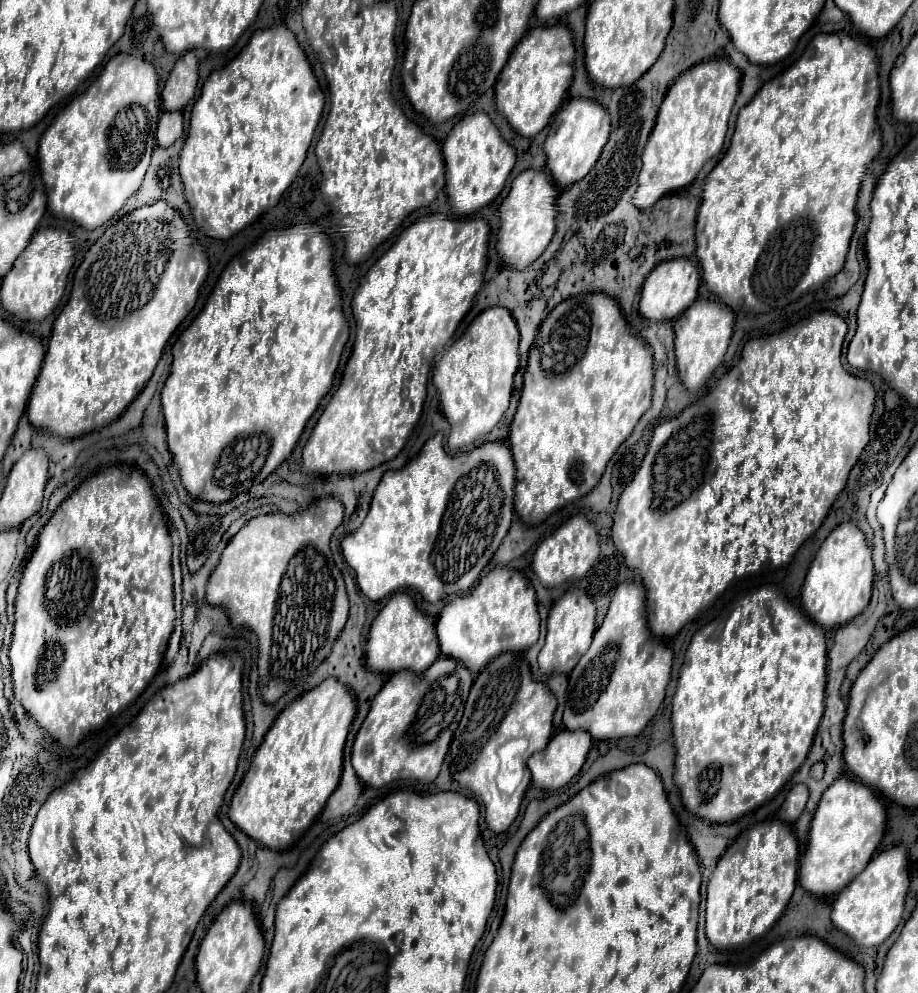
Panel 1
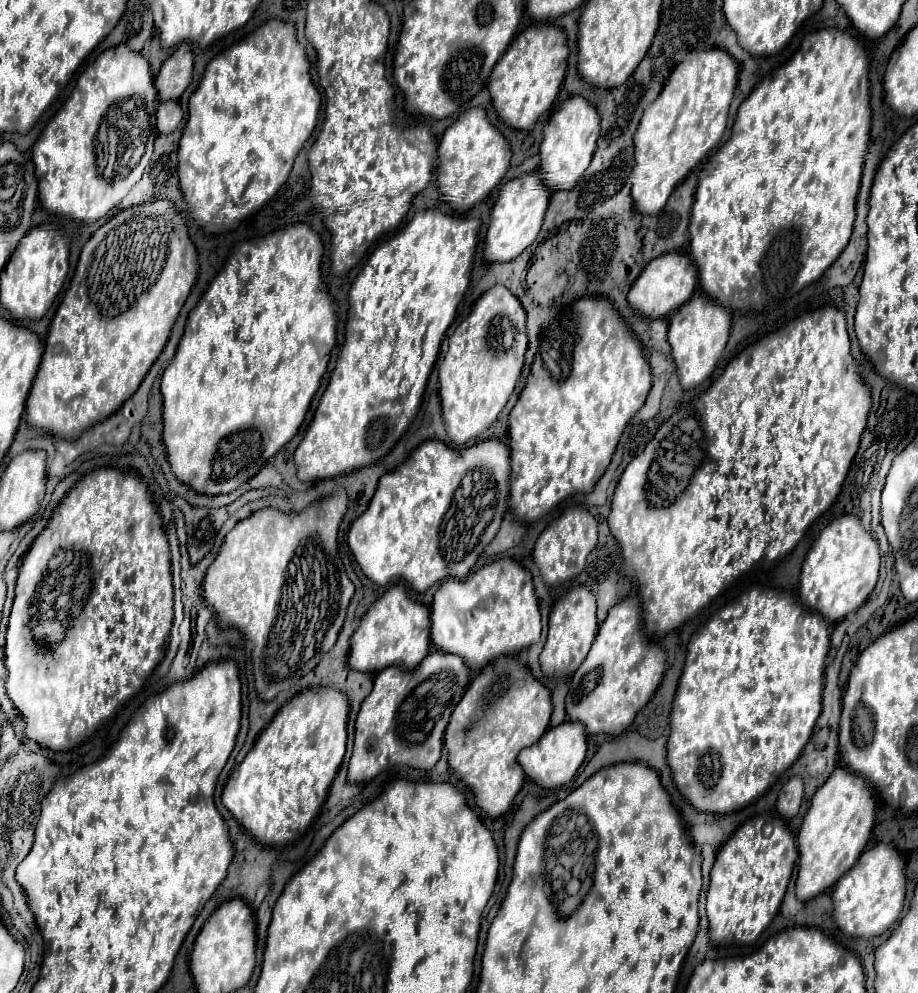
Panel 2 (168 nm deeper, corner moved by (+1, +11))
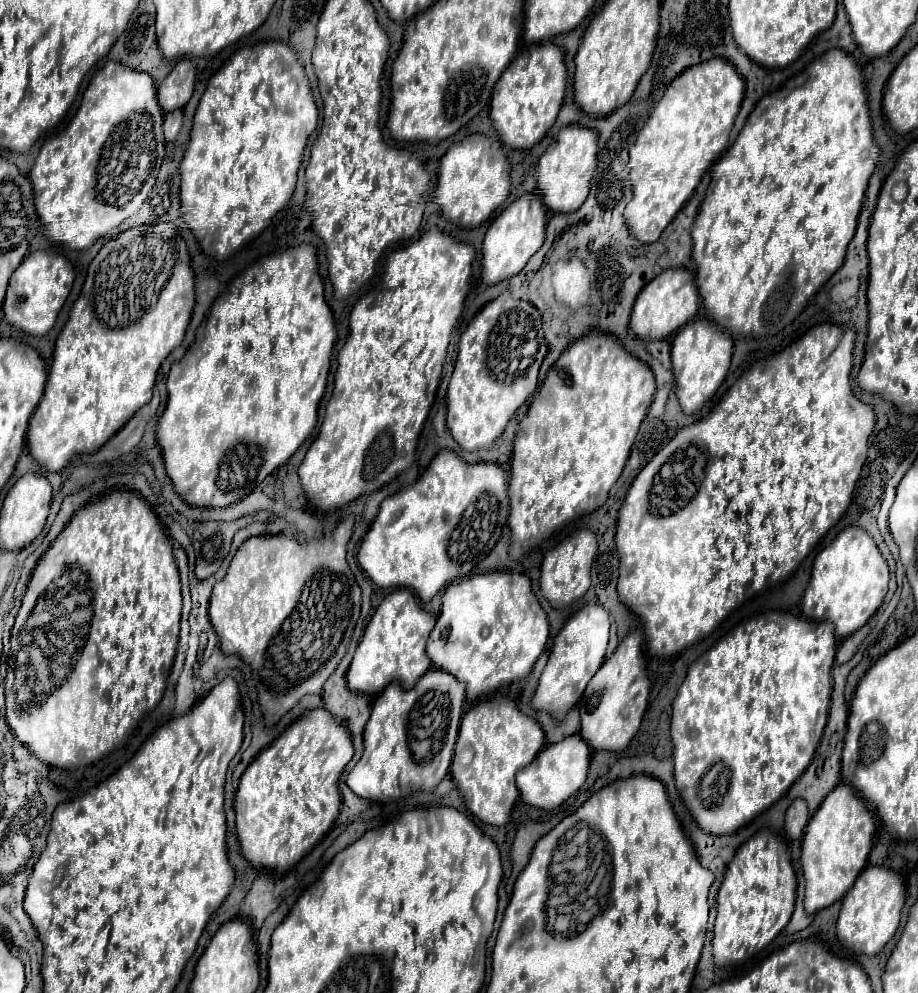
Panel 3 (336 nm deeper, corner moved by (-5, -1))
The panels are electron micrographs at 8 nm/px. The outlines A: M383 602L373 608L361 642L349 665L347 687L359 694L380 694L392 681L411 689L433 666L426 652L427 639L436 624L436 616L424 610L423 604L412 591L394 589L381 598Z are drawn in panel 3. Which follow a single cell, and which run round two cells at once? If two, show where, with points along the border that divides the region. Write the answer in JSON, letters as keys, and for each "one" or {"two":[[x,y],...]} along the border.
{"A":"one"}

